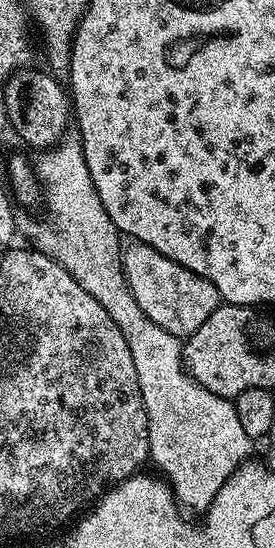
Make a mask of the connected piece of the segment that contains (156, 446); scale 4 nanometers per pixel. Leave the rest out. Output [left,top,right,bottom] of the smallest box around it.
[17,134,253,513]

